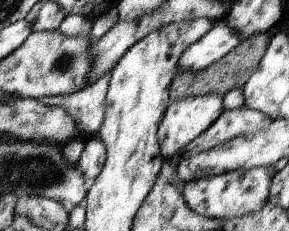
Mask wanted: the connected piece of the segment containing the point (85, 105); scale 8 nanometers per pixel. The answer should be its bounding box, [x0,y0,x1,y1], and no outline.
[39,70,112,128]

